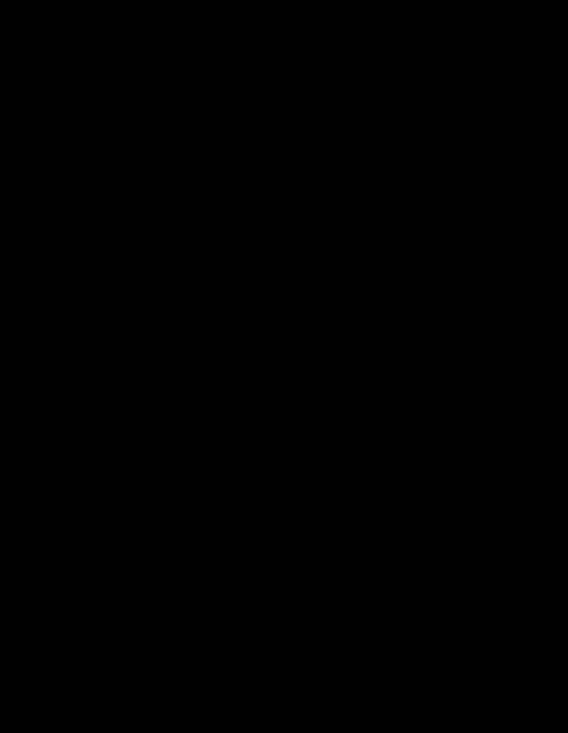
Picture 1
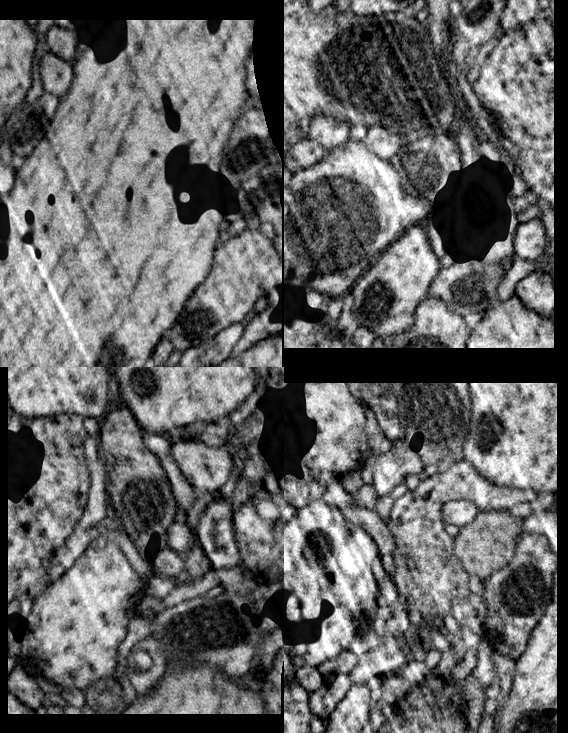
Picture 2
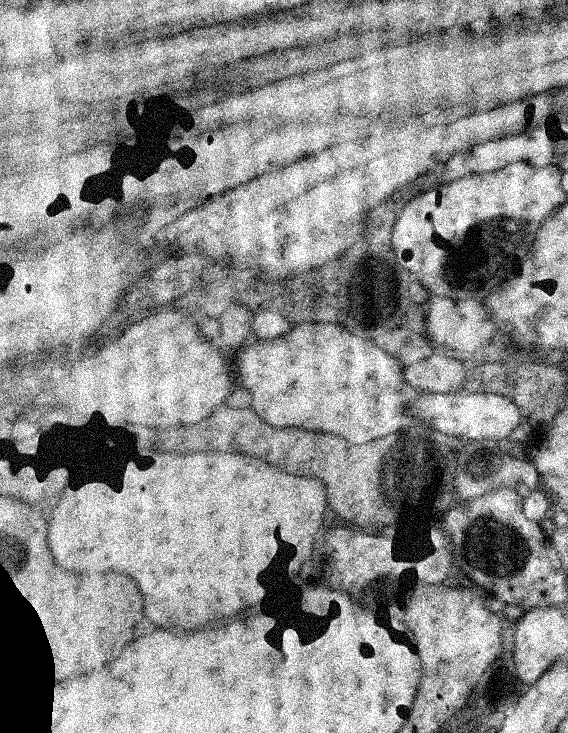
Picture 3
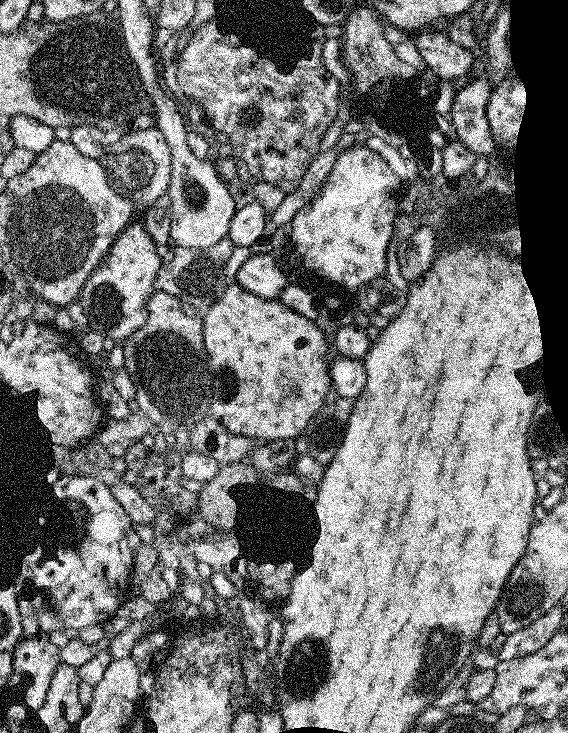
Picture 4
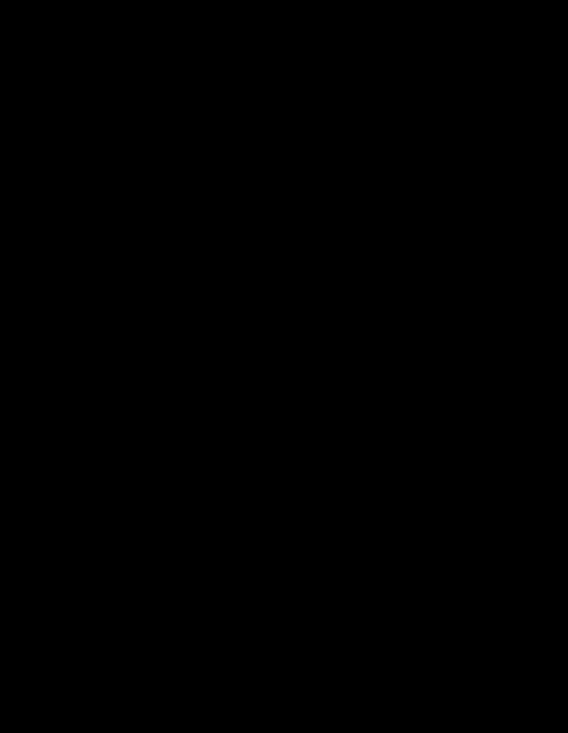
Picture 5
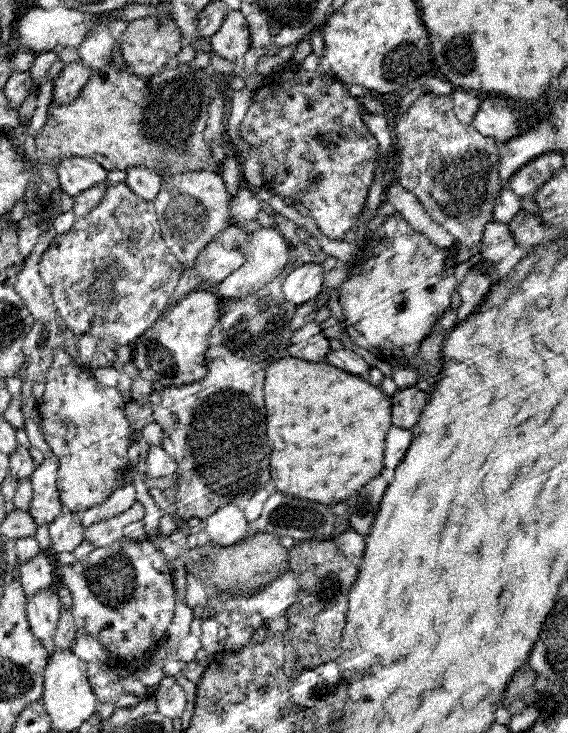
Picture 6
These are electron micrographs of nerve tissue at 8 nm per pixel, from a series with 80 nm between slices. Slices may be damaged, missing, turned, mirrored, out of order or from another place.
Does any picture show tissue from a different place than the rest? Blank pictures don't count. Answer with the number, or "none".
3

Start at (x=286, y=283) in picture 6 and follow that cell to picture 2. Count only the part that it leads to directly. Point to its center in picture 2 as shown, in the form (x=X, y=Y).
(x=530, y=240)

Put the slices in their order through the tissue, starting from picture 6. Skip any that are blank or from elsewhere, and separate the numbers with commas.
6, 4, 2

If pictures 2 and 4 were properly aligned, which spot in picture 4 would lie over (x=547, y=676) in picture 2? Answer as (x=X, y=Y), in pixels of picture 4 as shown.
(x=315, y=619)

